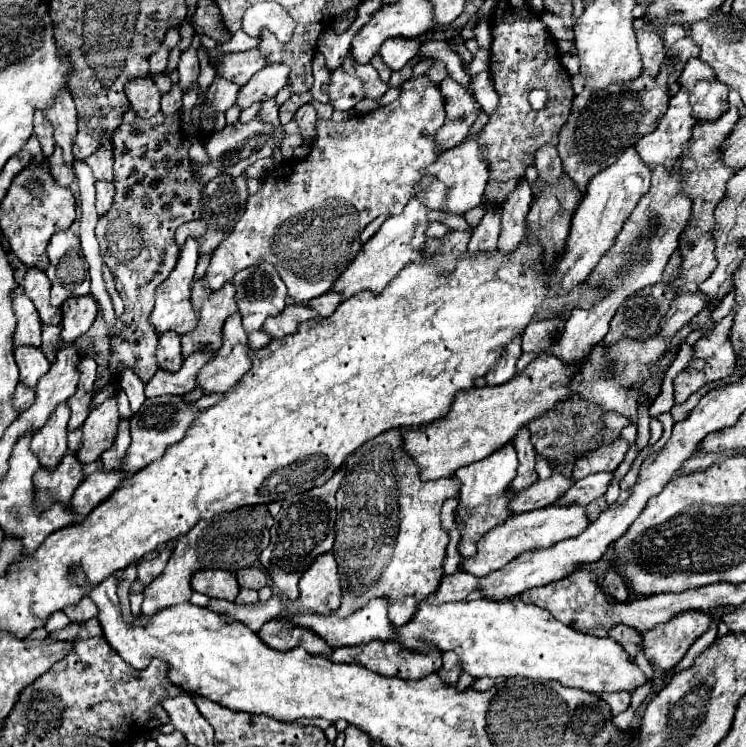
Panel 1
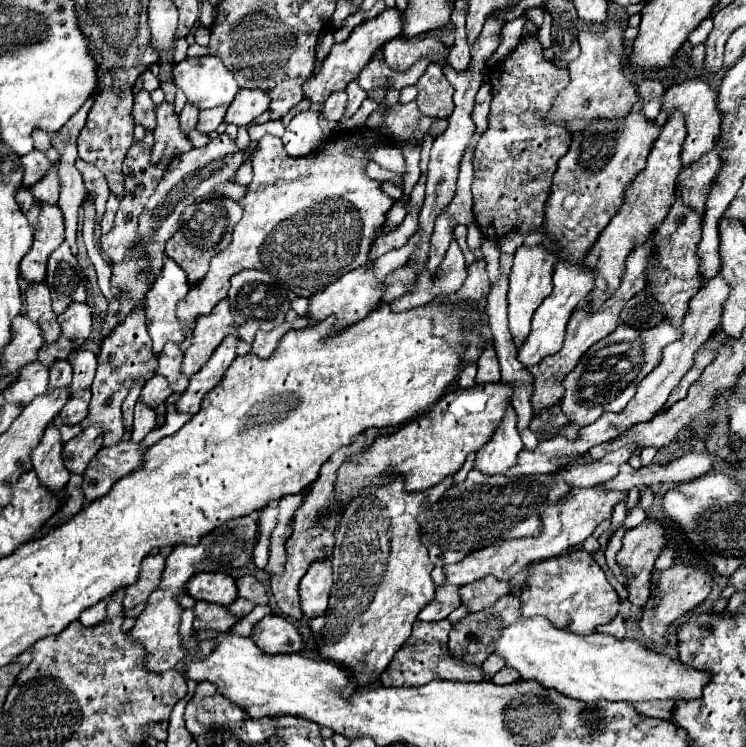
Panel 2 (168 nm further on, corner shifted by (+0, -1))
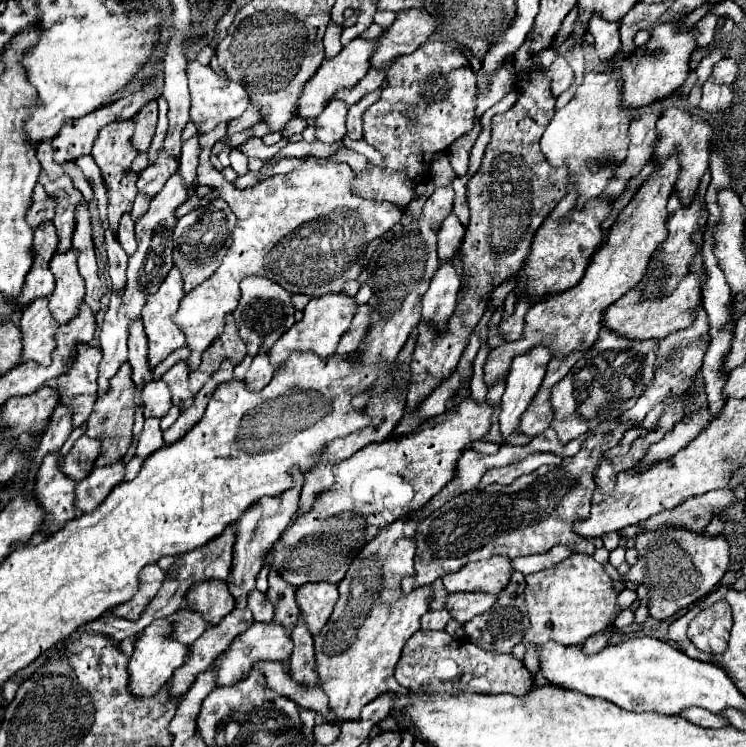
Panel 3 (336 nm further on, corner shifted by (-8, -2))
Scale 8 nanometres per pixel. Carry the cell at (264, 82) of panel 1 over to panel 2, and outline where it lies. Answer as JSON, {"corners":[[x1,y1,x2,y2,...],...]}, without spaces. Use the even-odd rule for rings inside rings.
{"corners":[[239,90,233,104,227,108,223,122,235,124,235,126,249,126,251,120,255,120,269,108,269,102,271,102,271,98,267,96,267,92]]}

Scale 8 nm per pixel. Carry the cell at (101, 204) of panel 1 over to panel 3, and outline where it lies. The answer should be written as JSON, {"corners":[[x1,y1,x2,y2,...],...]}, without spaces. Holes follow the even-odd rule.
{"corners":[[125,213,119,221,119,227,117,227,117,241,121,243,121,247,125,249,127,255,135,253,135,233,133,233,133,221,129,217,129,213]]}

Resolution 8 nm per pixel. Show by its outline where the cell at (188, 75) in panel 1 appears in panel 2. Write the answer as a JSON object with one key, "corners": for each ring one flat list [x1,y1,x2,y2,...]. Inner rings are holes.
{"corners":[[187,102,183,112,181,112,181,116,179,116,179,120,181,120,181,132,187,136,195,128,195,124,199,120,199,110,193,104]]}

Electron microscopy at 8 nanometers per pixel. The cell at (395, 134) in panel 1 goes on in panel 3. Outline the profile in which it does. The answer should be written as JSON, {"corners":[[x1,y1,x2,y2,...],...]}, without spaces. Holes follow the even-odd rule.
{"corners":[[202,149,197,167,197,183,211,185,221,193,237,217,233,245,227,249,217,271,181,299,175,323,185,331,191,357,189,369,201,363,201,353,223,333,225,315,233,313,239,301,239,281,245,275,261,275,279,283,289,293,321,297,341,291,349,279,361,273,361,257,369,243,393,229,403,209,393,203,363,199,351,189,355,173,347,163,335,159,303,159,301,167,287,175,273,175,255,187,237,189,209,161,211,149]]}

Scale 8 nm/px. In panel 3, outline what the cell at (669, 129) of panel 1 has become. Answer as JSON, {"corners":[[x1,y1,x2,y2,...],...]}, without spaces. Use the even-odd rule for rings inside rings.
{"corners":[[669,155,663,163,659,163,653,173,647,177,647,181,639,187,639,191,635,193,635,197,631,199,631,203,619,213,617,221,613,223,611,231,609,231,609,237,607,237,607,243,593,255,583,279,563,291,563,293,555,293,555,295,547,295,545,299,537,301,531,311,527,313,527,323,525,323,525,335,521,341,513,341,513,343,505,343,497,349,493,349,487,357,487,363,485,363,485,383,491,385,497,377,501,377,505,371,509,371,511,367,511,359,515,355,519,355,519,351,527,351,539,343,547,343,547,347,553,351,553,355,557,357,565,357,569,355,571,351,581,351,581,349,589,349,597,339,599,339,599,331,601,331,601,321,603,321,603,313,605,309,615,303,619,297,623,297,635,283,641,281,641,277,645,275,647,267,649,267,649,261,653,257,653,253,659,249,659,245,667,239,667,219,669,219,669,213,667,213,667,199,669,195,673,193,675,189,675,181,679,177,679,171,681,171,681,165,679,165,679,159,677,155]]}

